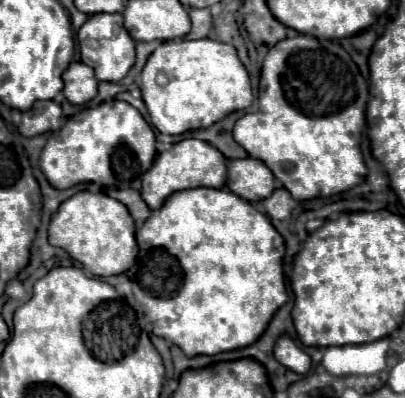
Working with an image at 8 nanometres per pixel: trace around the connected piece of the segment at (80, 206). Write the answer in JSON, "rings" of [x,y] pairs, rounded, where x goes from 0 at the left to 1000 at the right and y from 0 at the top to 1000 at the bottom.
{"rings":[[[198,480],[163,500],[123,555],[123,616],[153,621],[173,636],[178,651],[198,656],[202,671],[232,696],[296,691],[316,681],[336,651],[336,595],[331,595],[331,550],[316,525],[267,495],[262,485]]]}

